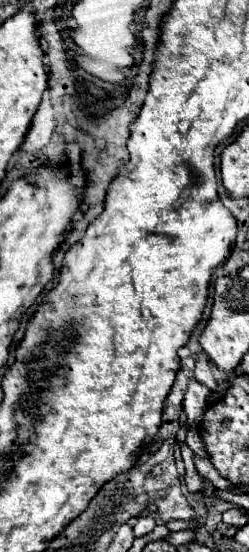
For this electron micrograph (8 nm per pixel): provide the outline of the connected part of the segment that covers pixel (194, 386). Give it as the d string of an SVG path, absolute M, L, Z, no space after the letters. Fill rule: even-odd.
M191 380L189 390L185 394L185 400L183 400L183 412L185 412L187 422L189 422L191 428L197 428L201 424L203 412L207 410L209 394L211 392L203 384L199 384L197 380Z

